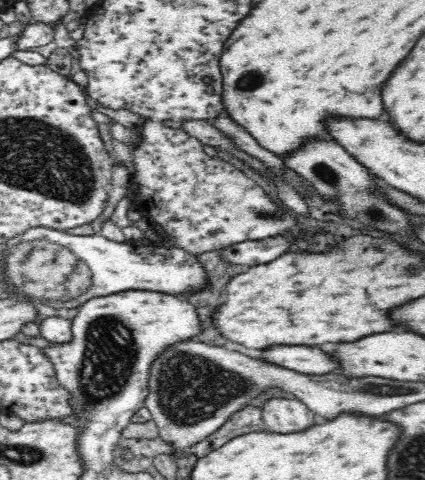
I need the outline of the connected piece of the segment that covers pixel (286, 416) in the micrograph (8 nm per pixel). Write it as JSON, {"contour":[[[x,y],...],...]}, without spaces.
{"contour":[[[268,398],[262,406],[262,420],[268,432],[300,432],[310,428],[314,422],[316,412],[312,412],[302,400],[288,400],[288,398]]]}

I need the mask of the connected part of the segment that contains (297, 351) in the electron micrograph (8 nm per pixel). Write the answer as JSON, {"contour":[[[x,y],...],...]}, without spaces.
{"contour":[[[270,346],[258,350],[258,360],[292,370],[304,376],[324,376],[332,374],[338,368],[334,360],[330,360],[322,350],[310,346]]]}

